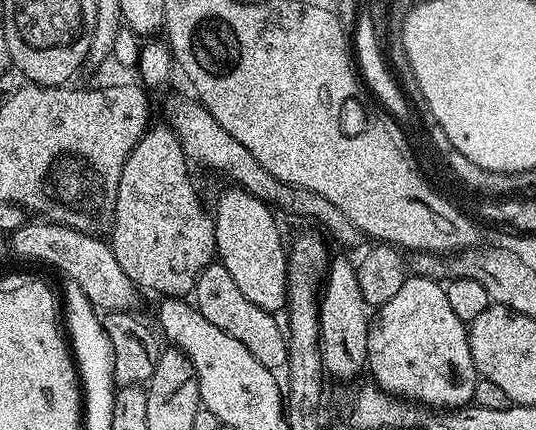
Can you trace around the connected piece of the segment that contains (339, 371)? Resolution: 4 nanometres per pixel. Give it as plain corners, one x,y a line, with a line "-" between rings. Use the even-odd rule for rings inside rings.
338,258
331,262
318,304
318,316
322,325
322,366
325,374
335,375
338,379
356,378
367,366
372,308
364,301
353,262

